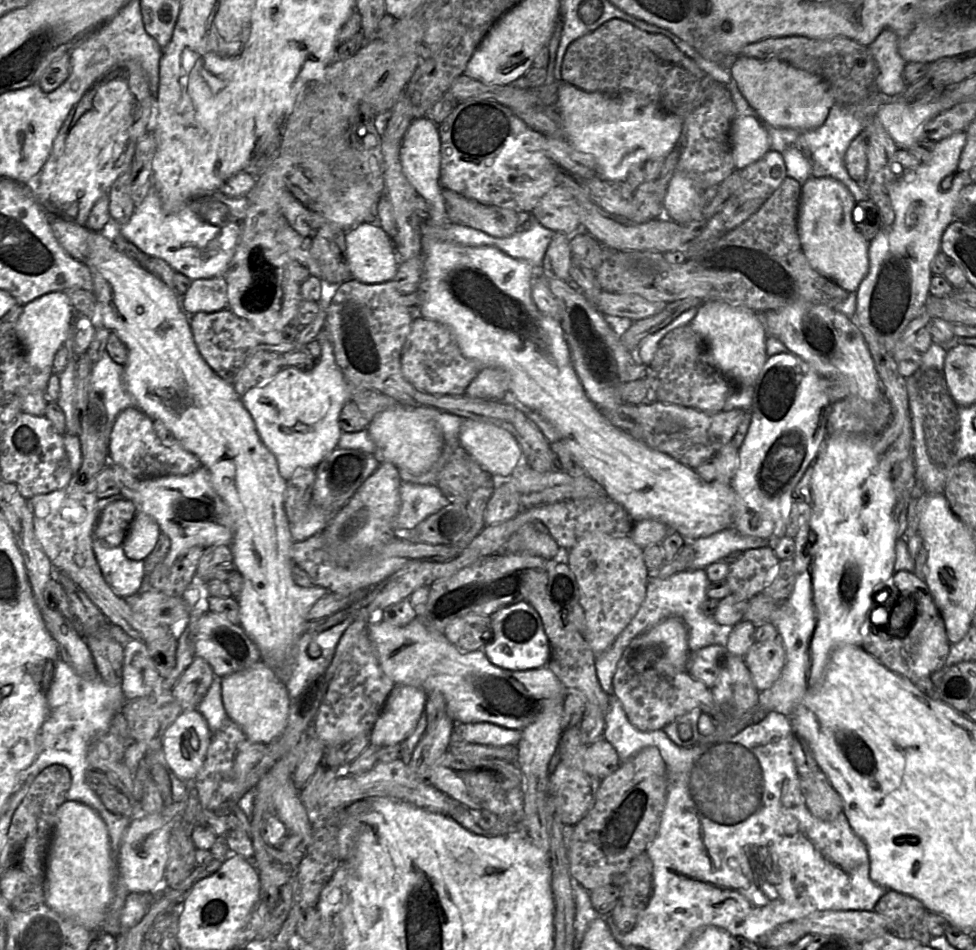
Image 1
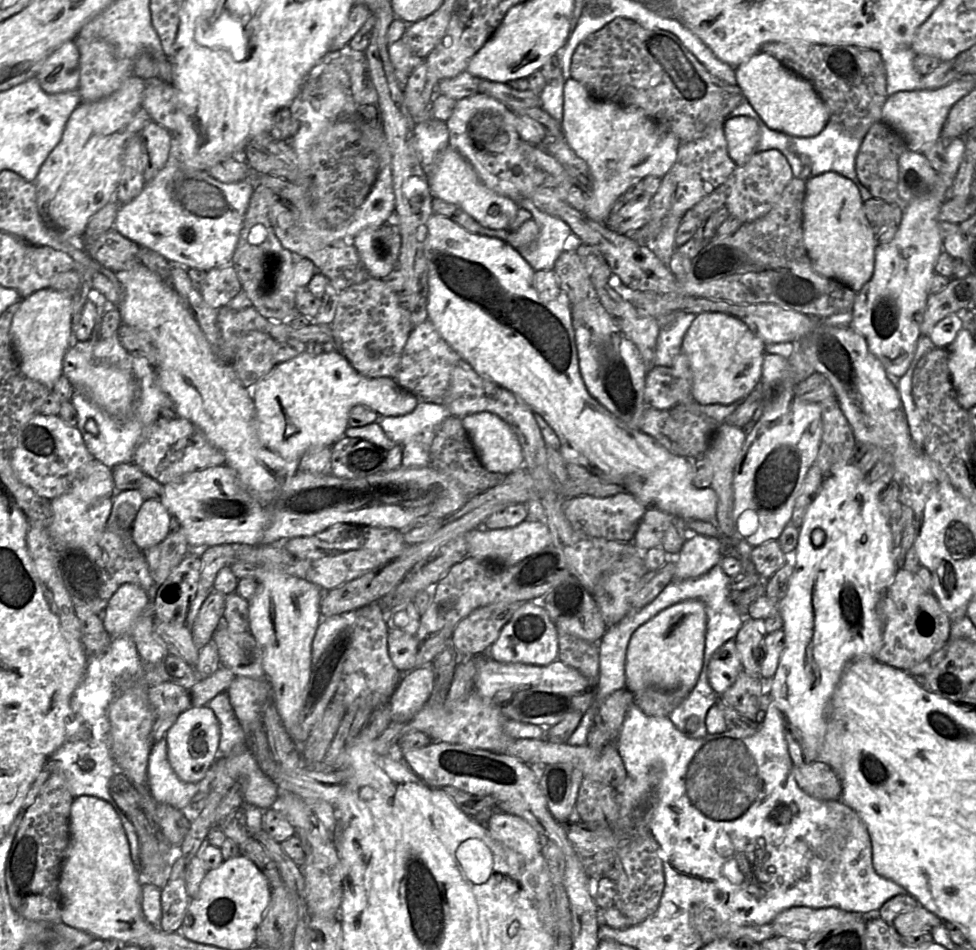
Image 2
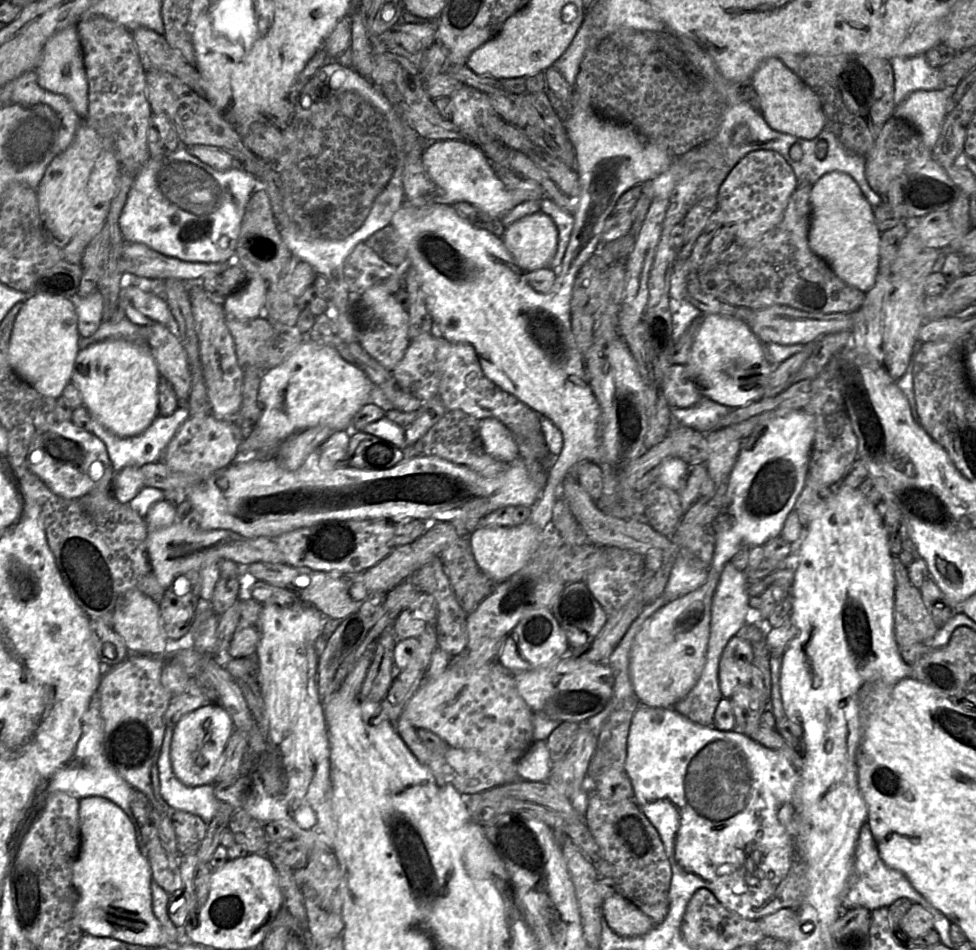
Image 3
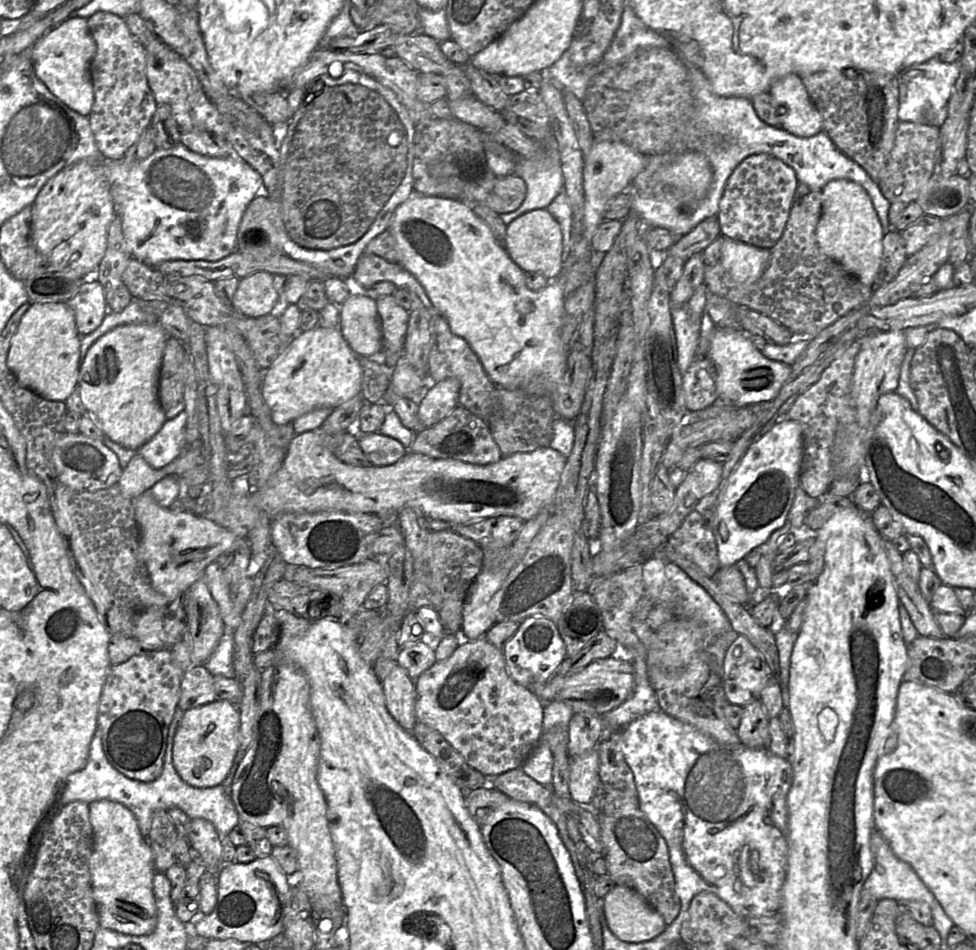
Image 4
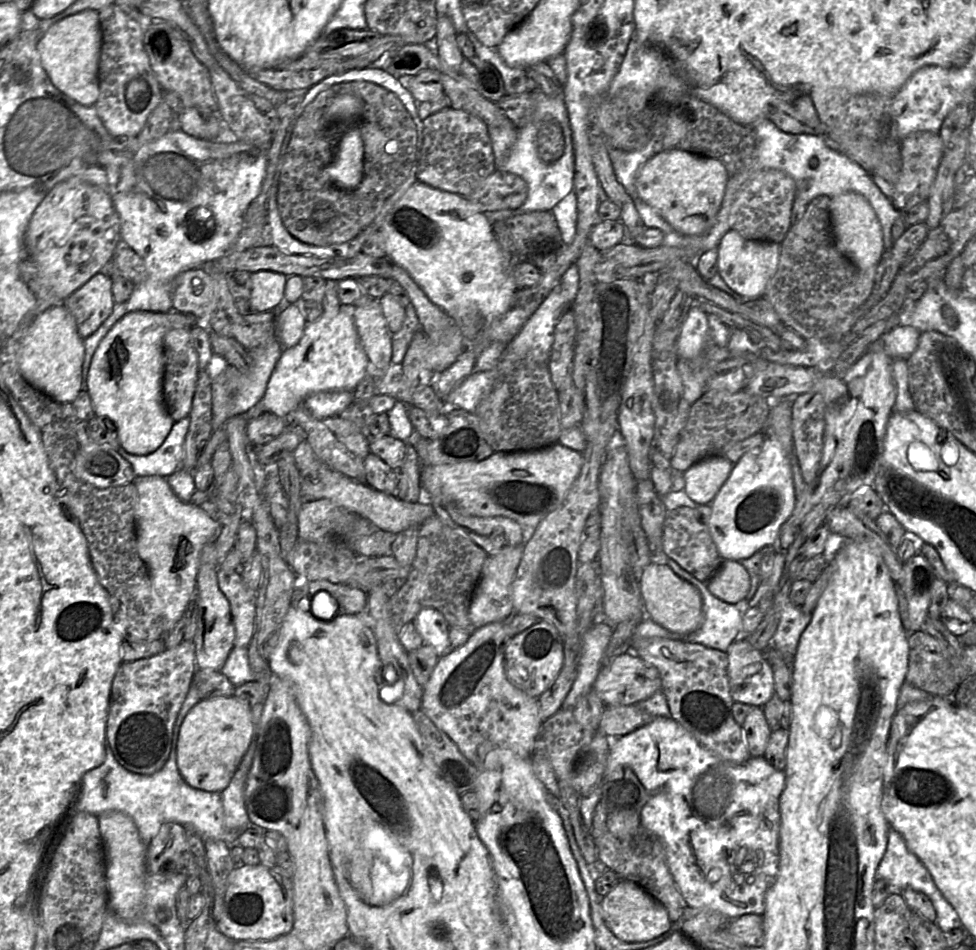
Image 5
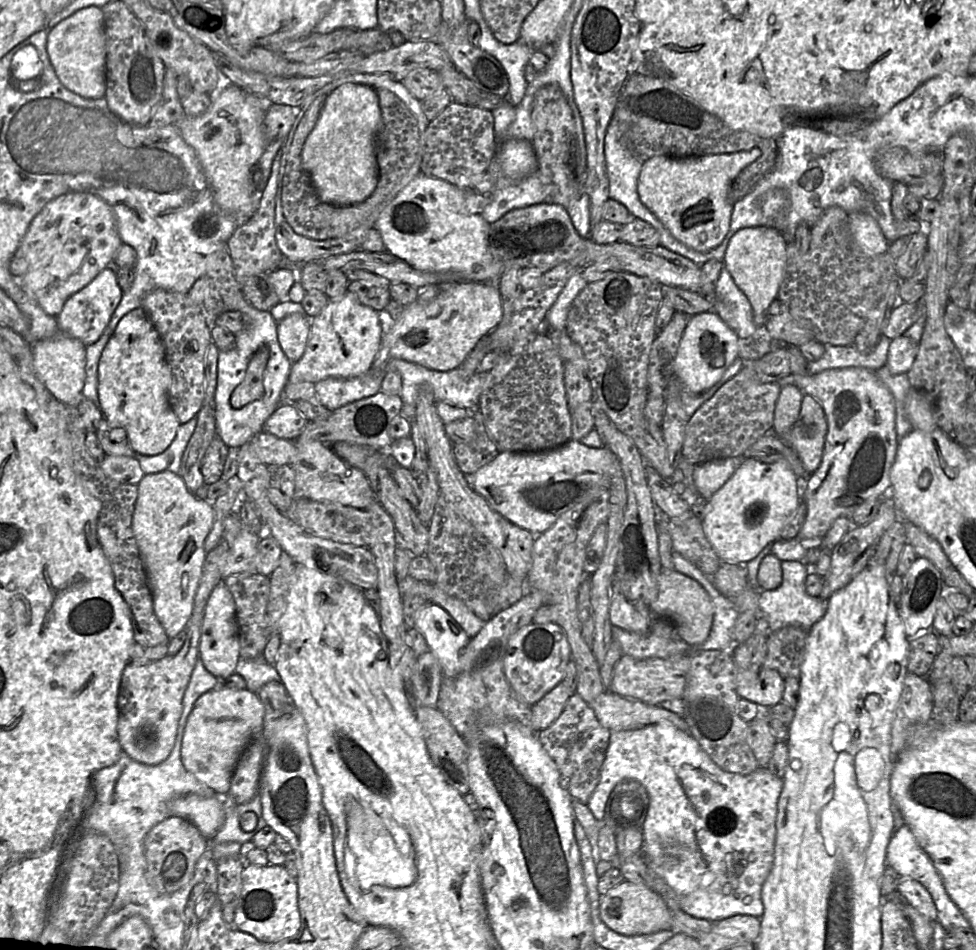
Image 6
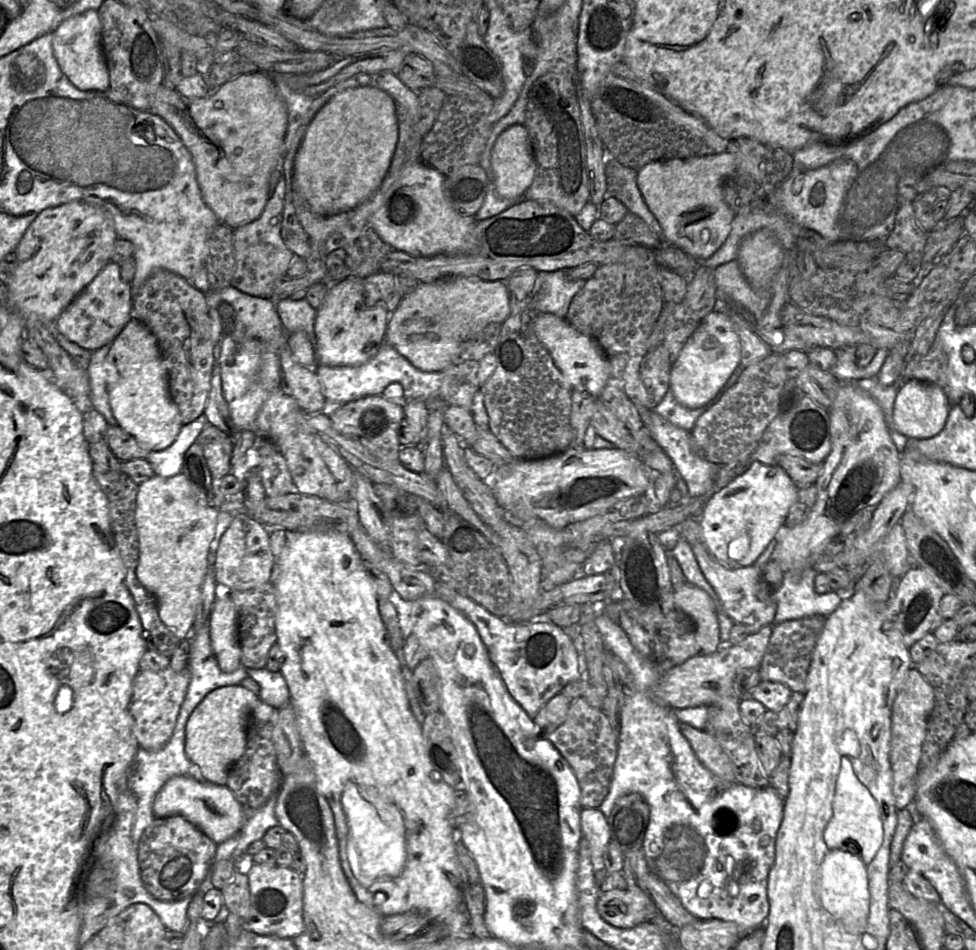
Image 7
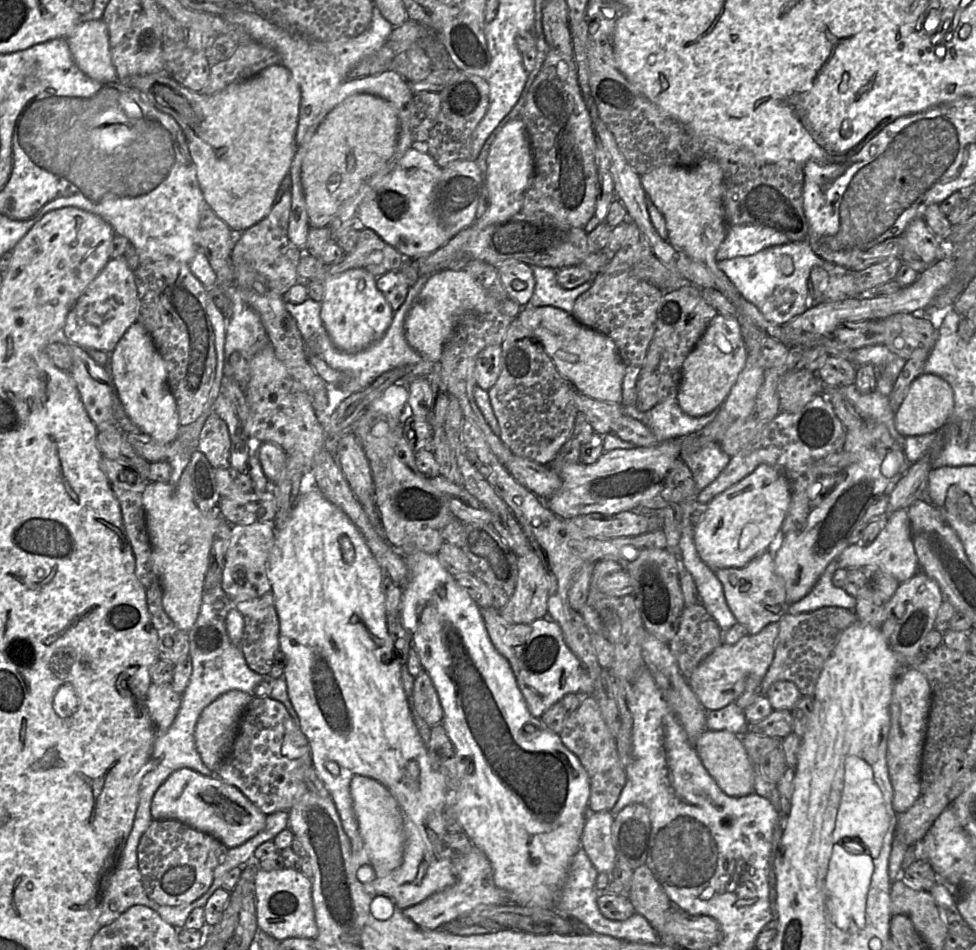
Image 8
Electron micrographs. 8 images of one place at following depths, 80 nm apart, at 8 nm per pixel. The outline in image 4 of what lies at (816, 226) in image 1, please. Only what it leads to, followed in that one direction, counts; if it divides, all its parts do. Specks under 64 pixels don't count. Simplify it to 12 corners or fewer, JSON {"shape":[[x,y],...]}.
{"shape":[[859,184],[821,193],[819,249],[874,290],[883,231]]}

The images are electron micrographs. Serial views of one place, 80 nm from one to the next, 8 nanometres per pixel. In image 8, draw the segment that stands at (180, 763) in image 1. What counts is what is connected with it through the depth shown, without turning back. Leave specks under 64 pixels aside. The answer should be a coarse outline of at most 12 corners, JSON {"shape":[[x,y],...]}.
{"shape":[[231,690],[201,713],[195,744],[213,772],[255,696]]}

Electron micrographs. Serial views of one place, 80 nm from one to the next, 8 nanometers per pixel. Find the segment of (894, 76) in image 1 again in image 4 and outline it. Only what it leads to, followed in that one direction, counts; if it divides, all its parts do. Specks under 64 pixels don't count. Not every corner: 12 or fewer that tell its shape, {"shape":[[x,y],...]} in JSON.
{"shape":[[960,62],[897,75],[899,122],[940,127]]}

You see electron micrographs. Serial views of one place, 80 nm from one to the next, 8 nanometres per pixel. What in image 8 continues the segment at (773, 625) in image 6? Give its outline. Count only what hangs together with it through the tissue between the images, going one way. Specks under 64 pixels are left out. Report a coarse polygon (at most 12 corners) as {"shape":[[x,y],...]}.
{"shape":[[831,562],[811,591],[789,614],[825,606],[854,610],[857,598],[833,585]]}

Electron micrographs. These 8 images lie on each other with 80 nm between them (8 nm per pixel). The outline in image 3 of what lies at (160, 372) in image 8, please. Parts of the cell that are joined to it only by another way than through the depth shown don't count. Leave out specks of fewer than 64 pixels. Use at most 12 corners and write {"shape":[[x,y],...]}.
{"shape":[[148,347],[79,350],[71,375],[91,416],[121,437],[159,415]]}

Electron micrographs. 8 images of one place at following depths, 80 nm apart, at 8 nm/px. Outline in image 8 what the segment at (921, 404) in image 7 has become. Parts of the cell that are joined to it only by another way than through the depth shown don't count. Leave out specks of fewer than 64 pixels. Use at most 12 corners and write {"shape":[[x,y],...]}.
{"shape":[[921,374],[894,414],[904,437],[934,433],[949,422],[951,386]]}

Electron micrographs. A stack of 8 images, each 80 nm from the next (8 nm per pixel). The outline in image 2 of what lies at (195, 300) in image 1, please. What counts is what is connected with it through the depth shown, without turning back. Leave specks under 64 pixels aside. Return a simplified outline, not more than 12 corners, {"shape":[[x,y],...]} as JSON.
{"shape":[[231,264],[208,271],[197,287],[206,304],[226,307],[242,291]]}

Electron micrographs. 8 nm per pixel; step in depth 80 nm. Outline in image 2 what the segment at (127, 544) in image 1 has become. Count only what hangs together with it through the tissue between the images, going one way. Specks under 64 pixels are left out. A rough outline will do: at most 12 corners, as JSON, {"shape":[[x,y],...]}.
{"shape":[[147,499],[131,526],[146,552],[178,524],[158,499]]}

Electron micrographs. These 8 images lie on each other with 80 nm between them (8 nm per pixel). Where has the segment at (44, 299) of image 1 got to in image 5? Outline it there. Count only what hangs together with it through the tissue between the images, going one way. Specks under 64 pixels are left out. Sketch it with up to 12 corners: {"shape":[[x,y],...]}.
{"shape":[[62,303],[22,339],[19,369],[52,400],[81,390],[83,339]]}

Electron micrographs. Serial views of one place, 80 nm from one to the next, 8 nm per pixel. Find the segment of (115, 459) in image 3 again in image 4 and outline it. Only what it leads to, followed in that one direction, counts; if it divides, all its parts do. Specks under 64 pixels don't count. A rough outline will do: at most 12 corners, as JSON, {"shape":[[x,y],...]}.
{"shape":[[187,411],[167,419],[138,449],[105,436],[124,468],[141,457],[154,469],[182,453]]}

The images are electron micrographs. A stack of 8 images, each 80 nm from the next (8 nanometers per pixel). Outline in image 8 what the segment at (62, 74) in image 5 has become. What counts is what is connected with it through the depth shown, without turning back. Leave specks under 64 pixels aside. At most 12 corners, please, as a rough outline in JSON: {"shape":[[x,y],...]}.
{"shape":[[81,21],[66,39],[77,66],[117,80],[108,27]]}

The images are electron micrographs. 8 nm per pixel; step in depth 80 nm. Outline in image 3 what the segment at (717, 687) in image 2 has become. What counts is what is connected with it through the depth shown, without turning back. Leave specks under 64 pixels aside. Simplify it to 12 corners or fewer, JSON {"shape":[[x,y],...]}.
{"shape":[[740,634],[725,646],[719,686],[730,698],[751,684],[754,650]]}

